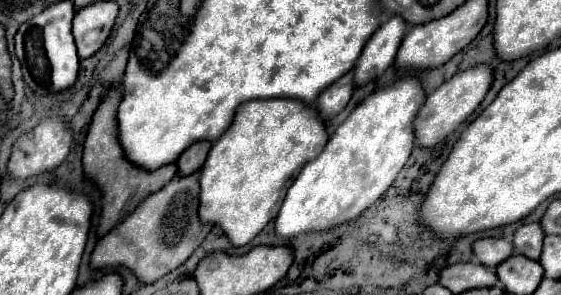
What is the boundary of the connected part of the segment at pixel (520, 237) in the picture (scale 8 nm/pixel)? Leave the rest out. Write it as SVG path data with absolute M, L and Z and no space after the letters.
M538 222L534 224L524 224L516 230L514 234L514 248L518 254L538 260L542 254L542 244L544 244L544 230Z

